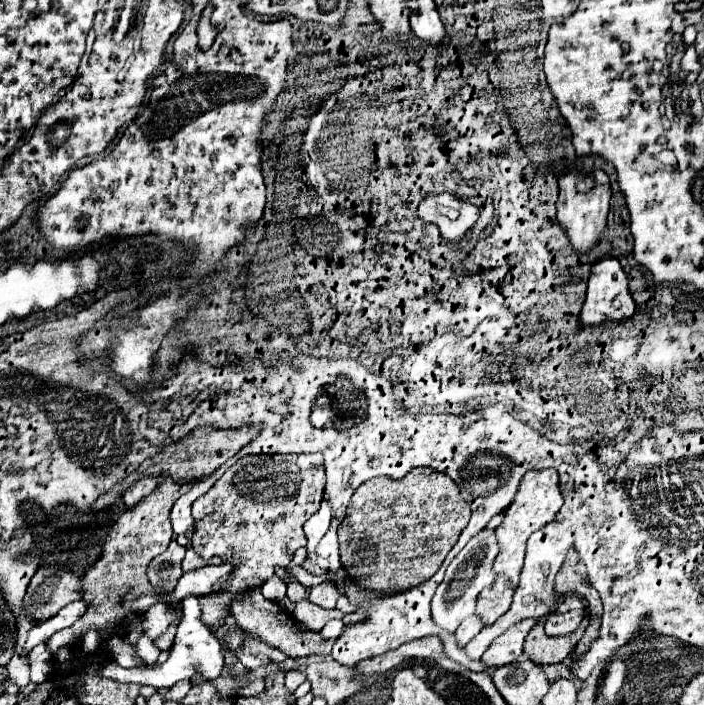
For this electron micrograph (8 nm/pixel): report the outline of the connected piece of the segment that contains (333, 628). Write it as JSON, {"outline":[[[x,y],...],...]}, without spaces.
{"outline":[[[333,619],[329,621],[321,630],[320,634],[323,638],[336,638],[338,637],[343,631],[344,623],[342,620]]]}

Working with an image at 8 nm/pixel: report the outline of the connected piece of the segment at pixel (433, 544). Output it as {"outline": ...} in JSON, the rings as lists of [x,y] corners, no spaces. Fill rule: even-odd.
{"outline":[[[413,468],[401,480],[393,480],[389,476],[371,478],[355,490],[347,516],[339,526],[341,566],[347,572],[347,578],[359,588],[375,592],[405,592],[427,582],[439,570],[447,552],[455,546],[459,534],[467,526],[469,516],[471,510],[461,498],[459,486],[449,476],[433,468]]]}

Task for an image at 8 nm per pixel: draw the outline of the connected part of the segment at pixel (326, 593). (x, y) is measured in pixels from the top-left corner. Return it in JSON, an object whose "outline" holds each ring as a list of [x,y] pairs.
{"outline":[[[329,584],[323,586],[313,586],[309,590],[309,602],[321,606],[321,608],[335,608],[335,588]]]}

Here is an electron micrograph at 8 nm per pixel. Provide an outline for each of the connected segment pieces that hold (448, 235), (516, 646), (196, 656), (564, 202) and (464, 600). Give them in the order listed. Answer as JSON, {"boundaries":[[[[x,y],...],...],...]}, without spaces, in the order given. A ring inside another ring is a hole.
{"boundaries":[[[[451,194],[425,198],[419,204],[417,212],[423,220],[433,222],[441,230],[445,242],[449,242],[451,246],[455,246],[455,242],[459,242],[479,218],[477,206],[461,202],[457,196]]],[[[527,618],[517,622],[513,628],[509,628],[505,634],[501,634],[483,654],[481,662],[487,666],[487,670],[495,670],[499,666],[505,666],[509,662],[515,662],[521,656],[521,648],[523,648],[523,640],[527,636],[527,632],[535,626],[537,620]]],[[[185,596],[181,606],[183,606],[185,616],[177,628],[175,642],[169,650],[167,662],[163,662],[157,668],[143,668],[143,670],[135,670],[135,668],[127,670],[127,668],[121,668],[119,664],[111,662],[111,664],[103,666],[101,672],[105,672],[109,678],[115,678],[121,682],[137,682],[137,684],[147,684],[147,686],[155,686],[155,688],[171,688],[173,684],[177,684],[181,680],[193,678],[195,674],[201,674],[207,682],[215,680],[223,670],[223,648],[221,648],[219,640],[205,628],[205,624],[201,624],[197,596]]],[[[597,170],[595,172],[595,186],[587,192],[581,194],[575,188],[575,176],[567,174],[559,180],[559,200],[557,200],[557,224],[565,228],[565,234],[573,246],[573,250],[577,250],[579,254],[587,254],[597,242],[599,236],[603,234],[605,226],[607,226],[607,212],[609,212],[609,198],[611,198],[611,188],[609,188],[609,178],[605,172]]],[[[481,530],[469,544],[455,556],[455,560],[447,566],[443,582],[437,586],[435,596],[431,600],[431,618],[437,626],[441,626],[447,632],[455,632],[457,626],[475,612],[475,602],[479,592],[485,586],[491,586],[495,580],[495,574],[491,570],[493,556],[497,556],[497,540],[493,530]]]]}

